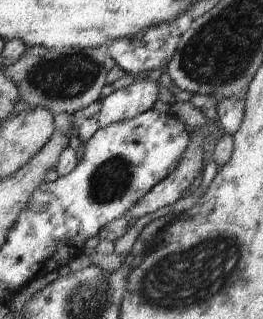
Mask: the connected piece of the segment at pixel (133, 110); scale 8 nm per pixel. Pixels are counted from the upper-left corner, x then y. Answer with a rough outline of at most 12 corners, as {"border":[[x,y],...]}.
{"border":[[141,80],[100,100],[100,127],[153,108],[157,82]]}

